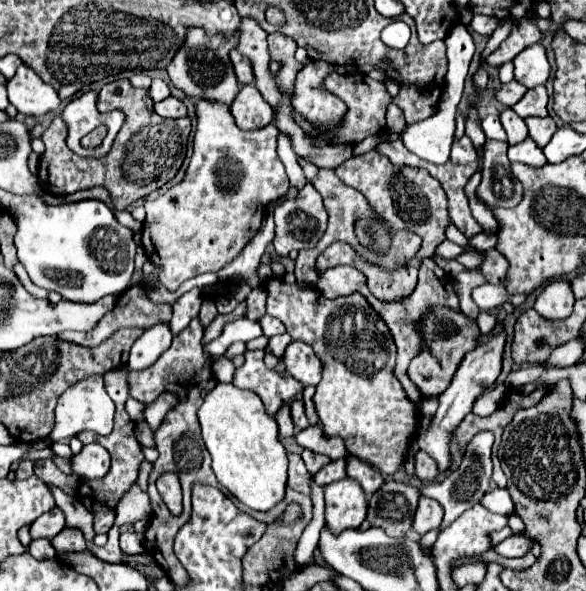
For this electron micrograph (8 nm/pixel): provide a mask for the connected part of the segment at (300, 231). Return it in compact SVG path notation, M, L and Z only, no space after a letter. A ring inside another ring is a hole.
M306 183L306 187L298 193L296 199L290 199L282 205L278 205L274 209L274 221L276 221L276 235L274 235L274 249L276 255L280 257L288 257L288 253L292 249L306 249L306 247L314 247L318 243L318 239L322 237L322 233L326 231L326 209L322 203L320 193L316 193L316 189L312 187L312 183Z

